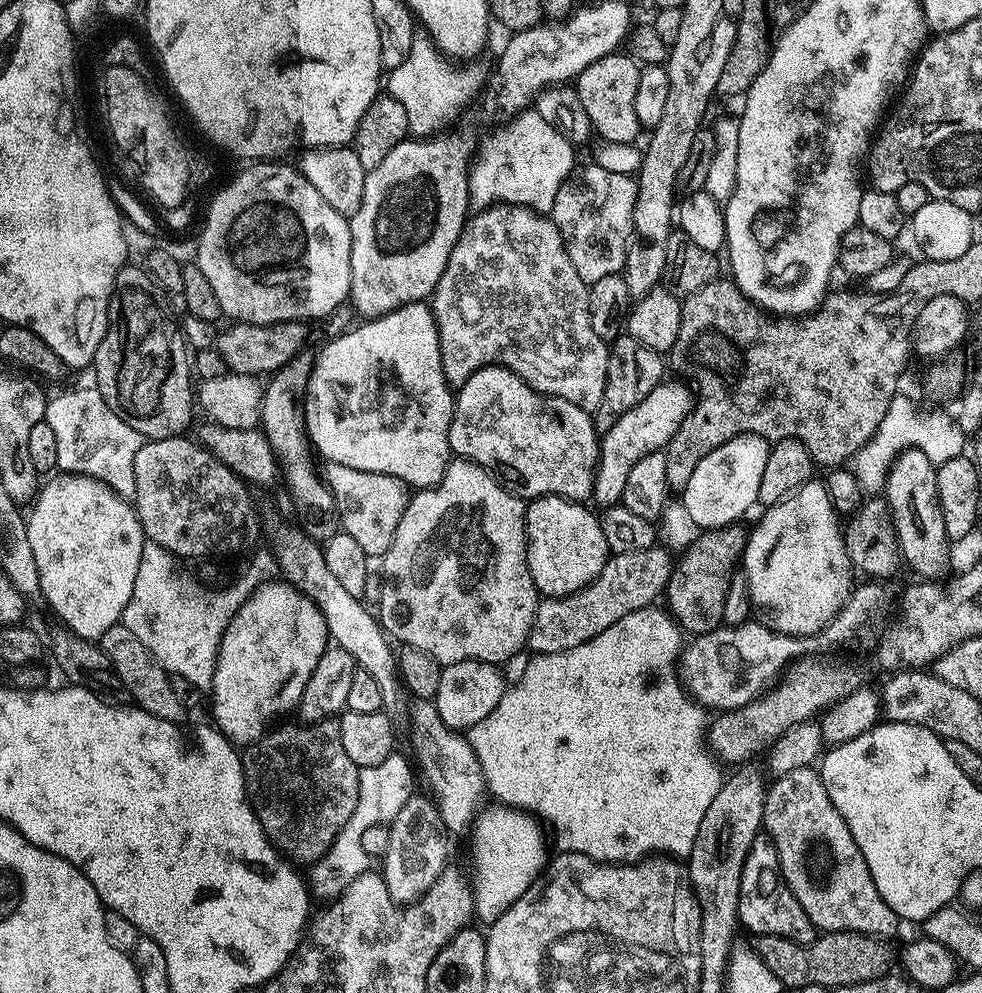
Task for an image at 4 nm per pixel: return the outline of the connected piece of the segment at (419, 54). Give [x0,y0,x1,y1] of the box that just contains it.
[386,47,468,138]

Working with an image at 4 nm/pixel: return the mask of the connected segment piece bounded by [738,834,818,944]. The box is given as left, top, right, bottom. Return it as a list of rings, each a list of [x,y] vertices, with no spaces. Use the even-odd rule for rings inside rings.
[[[764,834],[756,837],[744,863],[738,910],[740,924],[748,927],[756,936],[777,936],[796,944],[811,944],[818,935],[818,929],[810,922],[810,918],[806,918],[806,910],[802,910],[798,898],[794,898],[790,886],[784,881],[778,850]]]

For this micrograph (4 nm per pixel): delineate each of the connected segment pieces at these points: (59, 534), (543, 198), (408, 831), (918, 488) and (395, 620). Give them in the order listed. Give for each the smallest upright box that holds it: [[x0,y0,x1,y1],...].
[[26,474,146,642],[468,110,577,214],[382,795,449,906],[882,449,950,577],[378,459,542,666]]

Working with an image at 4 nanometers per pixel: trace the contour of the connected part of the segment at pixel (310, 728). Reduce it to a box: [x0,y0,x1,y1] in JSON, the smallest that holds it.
[243,718,360,862]

